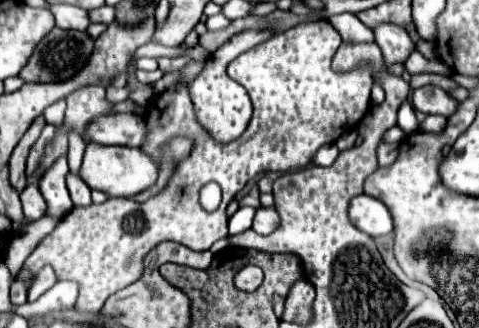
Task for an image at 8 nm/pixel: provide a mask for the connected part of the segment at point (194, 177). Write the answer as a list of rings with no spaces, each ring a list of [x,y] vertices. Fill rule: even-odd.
[[[322,19],[296,25],[236,57],[228,65],[228,75],[246,87],[254,105],[254,115],[246,131],[230,143],[214,141],[198,123],[196,115],[192,115],[188,83],[202,71],[202,63],[190,61],[184,67],[184,79],[156,97],[146,113],[148,137],[142,151],[150,153],[156,163],[160,163],[160,149],[170,137],[188,135],[196,143],[192,153],[170,177],[168,187],[144,203],[132,203],[130,199],[118,197],[88,209],[74,207],[26,259],[24,265],[30,269],[32,277],[44,265],[52,265],[58,279],[74,279],[80,283],[78,309],[100,311],[112,293],[142,277],[144,257],[158,243],[176,241],[188,249],[204,251],[218,239],[228,237],[226,207],[250,179],[264,171],[306,167],[316,149],[336,143],[336,139],[344,131],[356,127],[362,115],[370,109],[370,89],[374,83],[370,71],[356,69],[350,73],[334,73],[330,69],[330,61],[340,43],[340,33]],[[210,181],[216,181],[222,187],[222,203],[212,213],[202,209],[198,201],[200,189]],[[132,205],[136,205],[134,211]]]

